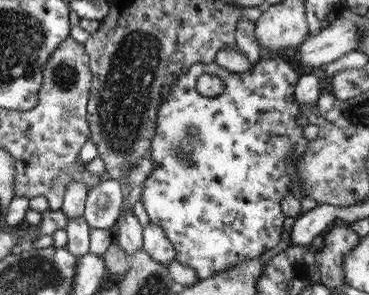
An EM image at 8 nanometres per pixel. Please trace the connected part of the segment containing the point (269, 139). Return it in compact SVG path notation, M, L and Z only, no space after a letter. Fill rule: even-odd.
M283 52L279 55L270 56L261 55L255 67L243 73L228 72L228 70L220 68L215 62L210 64L194 64L188 68L186 74L176 78L176 81L168 88L170 92L162 98L162 104L158 106L158 116L156 116L156 134L152 138L152 150L150 150L150 156L156 168L144 182L141 200L144 203L144 208L146 213L148 213L150 222L160 226L167 233L166 237L171 241L175 249L175 258L180 263L186 263L190 267L194 267L199 279L210 278L212 275L224 271L224 269L230 269L230 267L242 263L248 257L258 257L279 244L285 219L281 210L281 201L287 194L292 194L292 185L286 173L286 160L290 157L289 151L293 151L291 159L297 167L300 155L304 153L306 145L310 143L303 136L304 125L298 124L298 116L300 116L300 111L304 110L304 108L300 104L296 104L296 100L294 100L294 89L296 89L296 83L298 83L298 79L301 76L302 74L296 70L296 62L294 62L294 57L291 57L291 52ZM202 74L216 74L218 78L221 78L224 81L222 93L215 97L200 95L196 90L196 81Z

